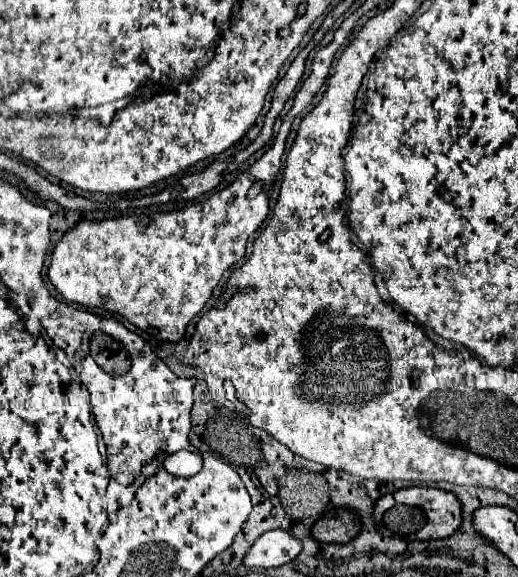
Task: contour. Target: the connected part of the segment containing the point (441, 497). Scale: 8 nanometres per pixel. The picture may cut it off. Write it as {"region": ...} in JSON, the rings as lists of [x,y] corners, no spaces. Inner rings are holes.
{"region":[[[407,487],[395,491],[395,503],[407,503],[427,513],[427,523],[409,539],[429,541],[453,535],[461,525],[461,503],[457,495],[433,487]]]}

